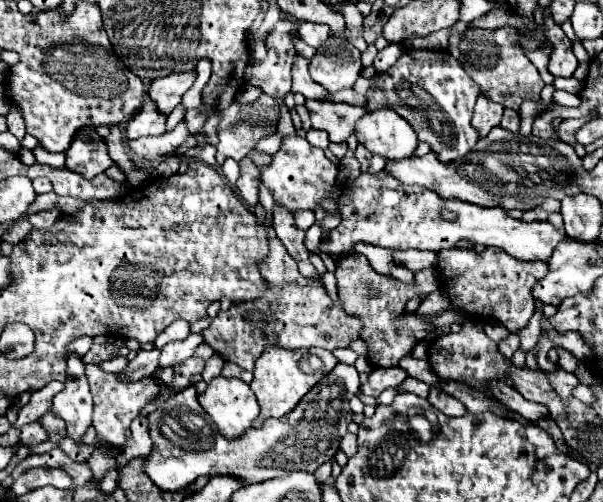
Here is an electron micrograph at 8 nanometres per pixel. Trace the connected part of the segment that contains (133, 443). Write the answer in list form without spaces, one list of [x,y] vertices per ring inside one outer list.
[[[137,416],[131,424],[131,438],[121,448],[121,456],[117,456],[117,464],[125,466],[131,458],[137,456],[149,456],[155,450],[155,444],[149,436],[149,418]]]

